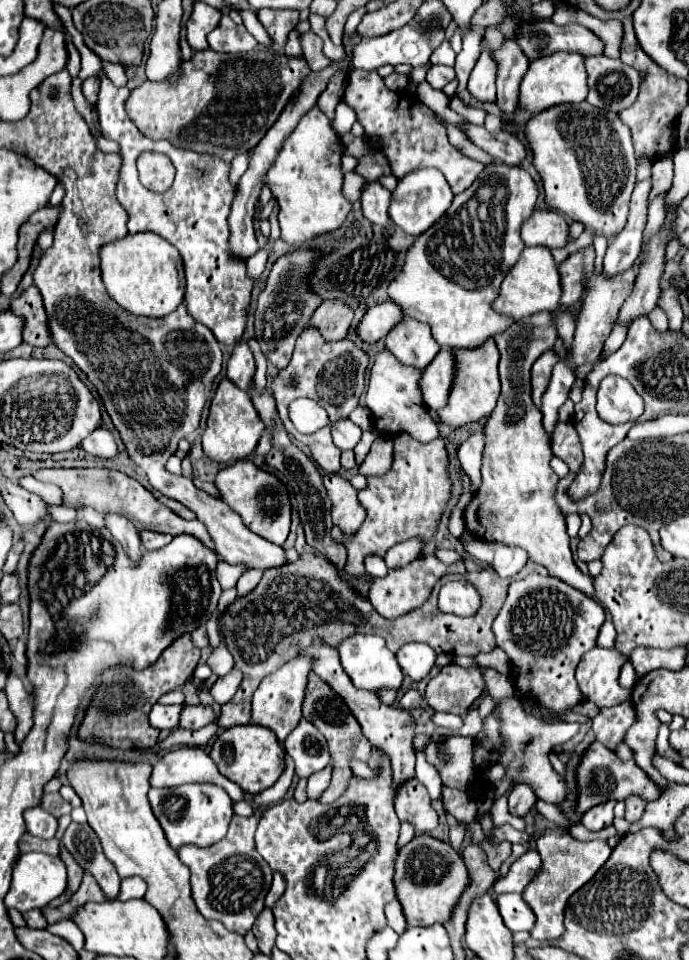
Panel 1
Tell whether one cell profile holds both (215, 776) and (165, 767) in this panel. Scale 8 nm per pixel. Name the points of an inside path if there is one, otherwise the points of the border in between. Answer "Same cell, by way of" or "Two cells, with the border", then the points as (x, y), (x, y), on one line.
Same cell, by way of (168, 777)

